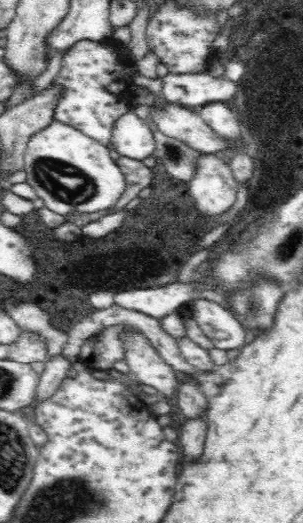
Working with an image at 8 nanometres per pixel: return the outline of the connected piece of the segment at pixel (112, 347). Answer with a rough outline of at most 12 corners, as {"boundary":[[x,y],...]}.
{"boundary":[[118,326],[80,348],[86,368],[111,368],[124,358]]}

